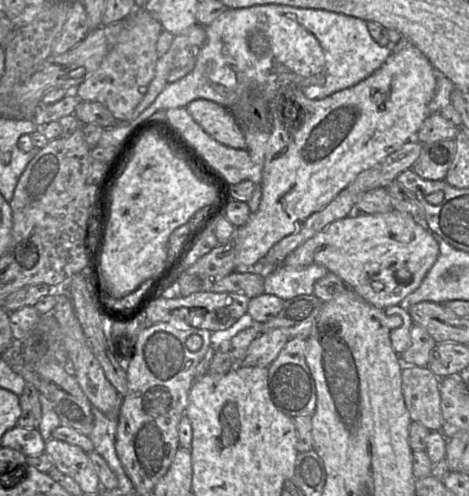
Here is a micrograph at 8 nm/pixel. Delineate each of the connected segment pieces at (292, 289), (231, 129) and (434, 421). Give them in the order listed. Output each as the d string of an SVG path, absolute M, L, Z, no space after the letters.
M317 264L303 268L277 266L264 278L264 294L275 295L284 301L299 295L312 295L315 282L328 272L326 267Z
M196 99L186 109L216 141L234 149L247 150L244 133L228 108L210 100Z
M403 365L402 392L410 418L430 431L442 429L439 381L427 366Z

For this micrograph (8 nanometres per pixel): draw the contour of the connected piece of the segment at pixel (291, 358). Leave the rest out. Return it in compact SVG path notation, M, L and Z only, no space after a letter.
M289 338L277 358L268 367L268 387L275 406L290 418L314 414L316 410L316 389L306 363L306 339Z

